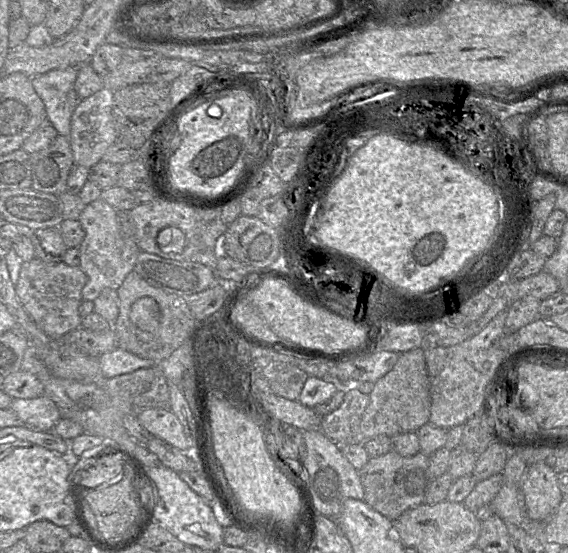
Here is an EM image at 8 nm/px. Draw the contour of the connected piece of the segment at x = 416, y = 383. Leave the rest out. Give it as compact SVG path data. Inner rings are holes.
M419 347L401 353L394 367L374 383L369 398L361 418L364 440L377 435L392 437L400 433L416 432L428 423L431 398L424 350Z

